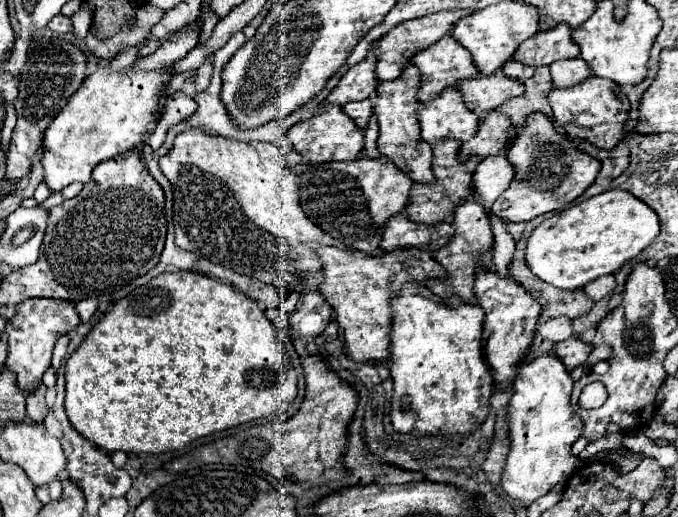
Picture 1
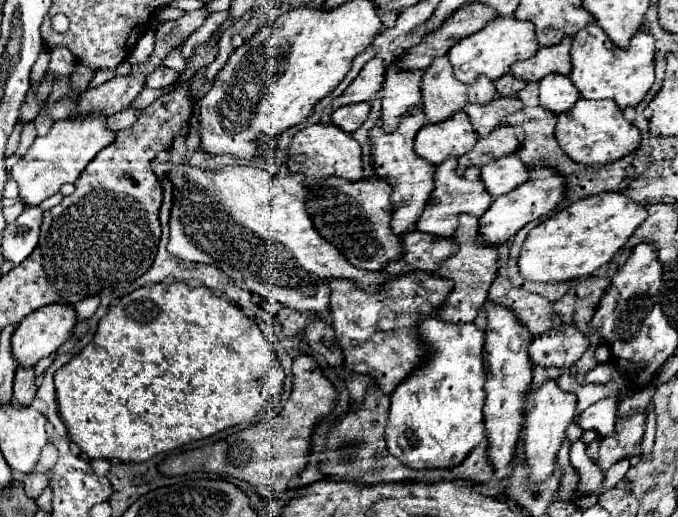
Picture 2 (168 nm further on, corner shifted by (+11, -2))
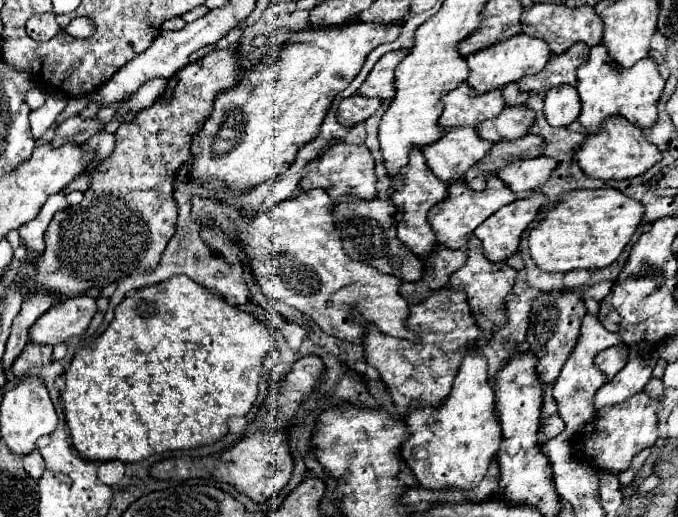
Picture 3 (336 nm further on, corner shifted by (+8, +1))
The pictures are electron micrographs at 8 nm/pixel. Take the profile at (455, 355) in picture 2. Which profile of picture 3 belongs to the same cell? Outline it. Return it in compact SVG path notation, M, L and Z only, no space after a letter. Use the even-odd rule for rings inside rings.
M470 350L460 364L460 372L446 402L440 408L428 406L410 410L406 418L410 438L402 446L402 458L422 488L472 490L482 482L492 458L498 454L502 430L486 370L486 358L478 350Z

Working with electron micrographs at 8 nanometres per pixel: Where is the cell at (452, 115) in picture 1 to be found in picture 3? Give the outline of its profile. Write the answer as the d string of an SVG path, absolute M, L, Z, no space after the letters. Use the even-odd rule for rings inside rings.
M472 126L448 130L438 142L422 150L428 168L444 184L462 180L470 166L488 156L490 142L482 140Z

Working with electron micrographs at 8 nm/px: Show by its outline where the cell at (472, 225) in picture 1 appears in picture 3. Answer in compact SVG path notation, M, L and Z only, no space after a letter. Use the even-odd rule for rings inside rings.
M476 236L468 238L468 262L462 266L456 274L450 278L450 288L466 292L468 304L472 308L472 314L482 330L494 330L506 324L506 296L510 294L518 272L506 264L492 264L480 246L480 240Z

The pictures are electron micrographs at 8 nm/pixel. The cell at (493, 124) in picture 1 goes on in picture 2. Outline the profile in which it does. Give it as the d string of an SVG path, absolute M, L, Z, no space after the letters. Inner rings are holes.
M499 125L499 129L495 129L489 137L479 137L471 153L465 153L465 157L457 159L459 161L457 173L463 173L471 165L479 167L479 165L485 165L489 161L495 161L503 155L517 151L523 139L525 139L525 133L519 127Z

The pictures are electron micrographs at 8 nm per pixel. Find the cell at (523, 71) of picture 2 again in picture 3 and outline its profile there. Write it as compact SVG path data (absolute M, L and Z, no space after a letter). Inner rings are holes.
M578 42L564 54L550 58L548 66L540 74L522 78L518 86L522 92L538 92L542 96L552 86L562 86L562 84L576 86L576 70L588 60L588 54L590 54L590 48L584 42Z

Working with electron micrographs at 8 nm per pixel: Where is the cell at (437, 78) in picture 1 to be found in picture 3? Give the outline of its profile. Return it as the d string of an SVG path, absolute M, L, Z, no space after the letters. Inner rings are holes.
M468 84L458 86L458 90L448 92L444 98L444 112L440 116L442 128L460 128L460 126L478 126L488 118L496 118L504 110L506 102L500 90L488 94L476 94Z

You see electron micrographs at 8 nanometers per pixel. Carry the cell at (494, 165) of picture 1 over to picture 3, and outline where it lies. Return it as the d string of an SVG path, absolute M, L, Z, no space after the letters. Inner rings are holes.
M540 156L534 160L514 160L498 172L498 178L504 180L514 192L528 192L548 182L556 166L558 162L546 156Z

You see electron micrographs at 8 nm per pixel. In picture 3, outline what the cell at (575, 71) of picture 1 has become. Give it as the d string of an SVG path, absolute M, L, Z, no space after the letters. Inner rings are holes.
M558 86L548 90L544 98L544 114L550 126L570 126L580 116L580 96L574 86Z

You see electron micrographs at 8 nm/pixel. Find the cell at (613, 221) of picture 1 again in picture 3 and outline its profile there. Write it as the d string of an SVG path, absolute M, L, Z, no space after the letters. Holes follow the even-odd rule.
M616 188L568 190L556 206L530 230L528 244L536 266L544 272L570 272L576 268L606 268L630 242L644 214L638 200L628 198Z

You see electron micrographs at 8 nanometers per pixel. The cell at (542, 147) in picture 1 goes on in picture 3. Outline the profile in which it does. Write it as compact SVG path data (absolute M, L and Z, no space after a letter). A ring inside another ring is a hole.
M542 194L520 198L484 220L484 224L474 232L482 242L484 254L492 262L506 262L518 250L522 232L534 220L544 202L546 198Z

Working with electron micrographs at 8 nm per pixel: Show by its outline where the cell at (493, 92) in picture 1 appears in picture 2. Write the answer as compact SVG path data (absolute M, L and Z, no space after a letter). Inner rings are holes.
M497 97L489 101L489 105L465 105L465 113L469 115L473 129L485 137L497 125L503 123L503 117L521 109L521 101L517 97Z

